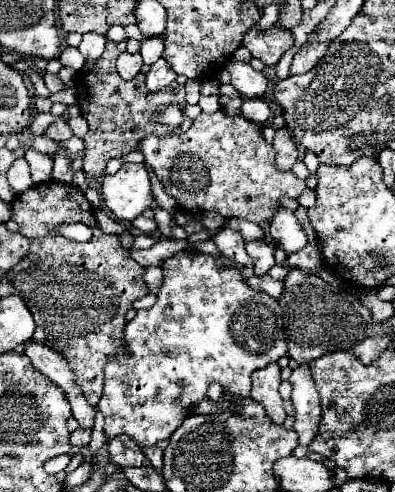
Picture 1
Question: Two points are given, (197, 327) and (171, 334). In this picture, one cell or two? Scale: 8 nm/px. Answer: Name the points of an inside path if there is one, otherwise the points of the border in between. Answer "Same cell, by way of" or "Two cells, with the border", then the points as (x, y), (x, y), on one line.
Same cell, by way of (186, 341)

